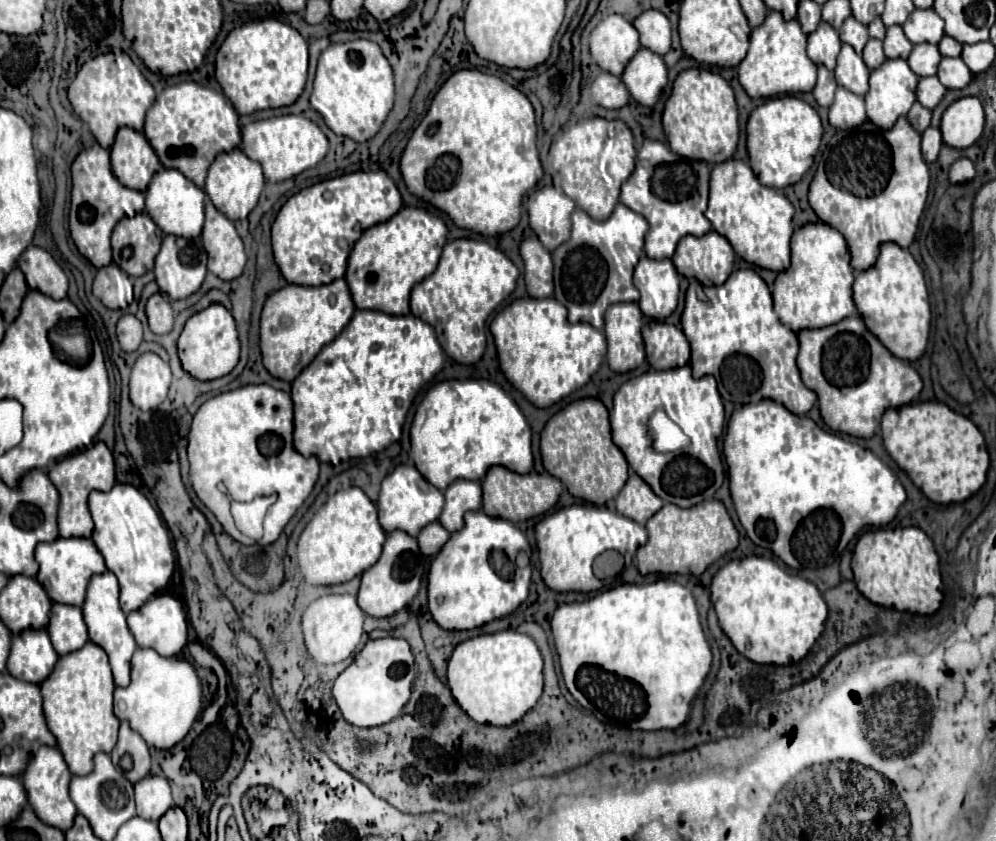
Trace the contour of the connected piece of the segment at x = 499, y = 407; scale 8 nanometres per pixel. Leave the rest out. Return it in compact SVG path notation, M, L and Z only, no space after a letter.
M482 378L446 380L428 390L410 428L410 456L418 472L438 490L454 480L482 480L494 464L518 474L532 470L532 430L518 404L496 384Z

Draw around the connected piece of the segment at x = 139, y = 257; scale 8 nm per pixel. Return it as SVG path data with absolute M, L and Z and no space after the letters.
M148 214L122 218L112 232L114 264L130 276L142 276L154 268L154 258L160 252L162 230Z

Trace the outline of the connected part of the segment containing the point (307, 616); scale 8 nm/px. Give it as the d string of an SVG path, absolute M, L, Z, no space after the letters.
M330 594L330 596L322 596L322 598L314 600L302 616L304 640L306 640L306 648L308 648L310 656L320 664L338 664L338 662L350 658L354 648L360 642L364 618L366 618L366 614L358 606L356 596Z

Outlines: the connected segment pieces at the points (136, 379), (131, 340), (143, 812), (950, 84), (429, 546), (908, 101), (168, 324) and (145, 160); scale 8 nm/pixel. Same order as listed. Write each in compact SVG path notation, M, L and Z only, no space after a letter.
M142 354L130 374L130 400L140 410L152 410L160 406L170 388L170 366L156 354Z
M124 314L118 320L118 342L124 352L138 350L138 346L142 342L142 324L136 316Z
M146 776L146 780L134 784L134 792L136 792L136 812L144 820L158 822L174 806L170 784L162 776Z
M942 58L938 66L938 78L950 90L960 90L970 84L972 72L962 58Z
M434 522L428 524L420 534L418 534L418 544L420 544L420 552L426 556L434 556L442 550L442 546L446 544L446 540L450 538L450 532L446 532L446 528L442 528L442 524Z
M886 60L882 68L870 72L870 90L866 94L866 112L868 120L882 130L890 130L900 116L906 116L916 102L918 76L910 70L906 60Z
M154 294L146 304L148 326L154 334L168 334L174 324L174 310L162 294Z
M132 128L118 130L116 142L110 150L110 158L114 176L124 186L138 192L146 192L152 176L162 168L146 136Z

